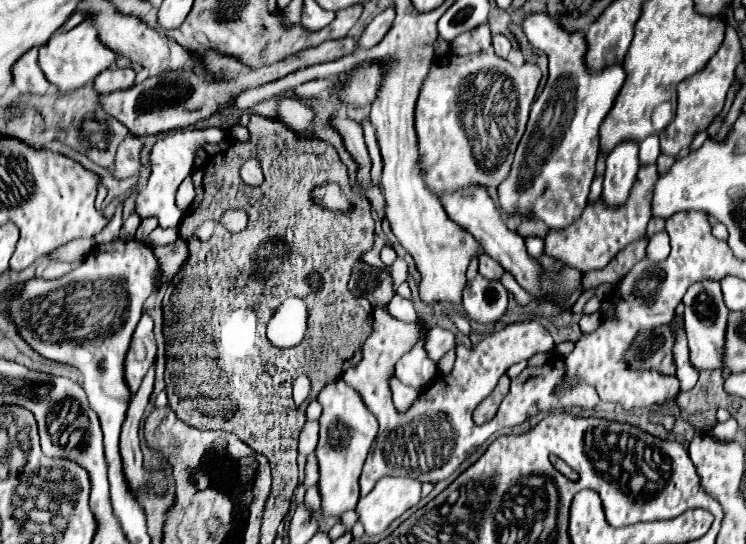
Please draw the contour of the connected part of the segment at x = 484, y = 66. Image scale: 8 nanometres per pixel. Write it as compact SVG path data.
M476 52L468 56L448 54L430 66L416 104L416 134L420 142L420 162L426 170L428 186L438 196L446 190L458 190L458 186L472 182L486 188L496 188L508 176L512 154L524 134L528 110L536 96L540 78L542 74L536 64L526 62L516 68L494 52Z

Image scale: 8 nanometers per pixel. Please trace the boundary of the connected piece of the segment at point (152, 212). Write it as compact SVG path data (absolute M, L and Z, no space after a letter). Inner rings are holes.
M184 128L184 130L176 130L176 134L168 132L164 138L160 138L152 146L152 152L150 152L152 174L150 174L148 186L144 190L140 190L138 196L136 196L136 212L142 218L156 216L160 220L162 228L178 226L180 220L184 218L184 210L180 210L178 204L176 204L176 190L178 190L180 182L186 178L186 174L192 170L196 150L202 148L204 144L216 144L216 142L220 142L224 138L226 138L226 132L220 130L220 128L206 128L206 130Z

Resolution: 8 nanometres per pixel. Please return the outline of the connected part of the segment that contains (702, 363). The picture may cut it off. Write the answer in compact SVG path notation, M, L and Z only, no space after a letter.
M700 280L690 284L684 298L684 320L686 320L686 336L690 346L690 362L698 370L710 370L710 368L722 368L722 352L724 352L724 326L728 308L722 300L720 284L716 280Z

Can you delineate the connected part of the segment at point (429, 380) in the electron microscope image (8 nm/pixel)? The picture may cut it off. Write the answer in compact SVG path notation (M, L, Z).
M424 336L408 354L400 358L400 362L396 364L396 378L402 384L414 386L414 388L426 388L434 384L436 364L426 356Z

